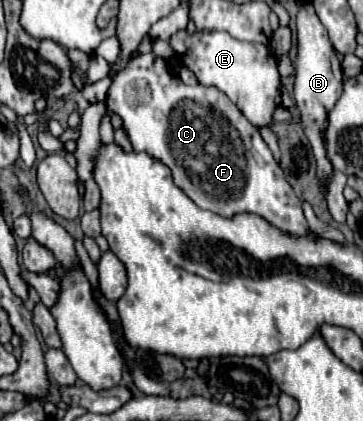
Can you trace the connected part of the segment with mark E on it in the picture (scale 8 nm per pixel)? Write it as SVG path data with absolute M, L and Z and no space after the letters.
M178 30L170 36L170 48L174 50L176 60L196 74L202 86L216 86L222 90L254 124L256 128L268 126L274 110L274 98L280 90L280 72L278 60L270 52L266 44L252 44L232 38L228 32L204 32L196 30L188 34L186 30Z

